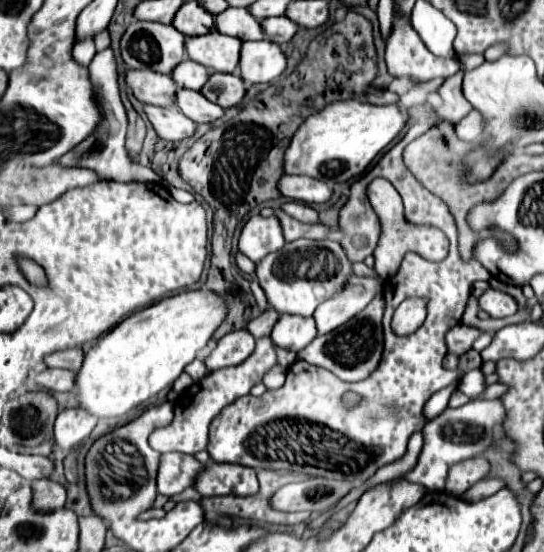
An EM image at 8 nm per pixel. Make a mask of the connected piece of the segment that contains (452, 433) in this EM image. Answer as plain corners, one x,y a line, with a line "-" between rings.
498,399
470,401
458,409
444,409
440,415
436,415
434,419
430,419
424,425
424,429
422,429
424,445
422,445
418,463
412,471
402,475
402,479
406,477
412,483
424,485
426,489
440,489
442,491
448,467
452,463
480,455
486,447
490,447
492,437
494,437
494,427
502,425
502,421
504,421
504,407
502,407
502,403
498,403

